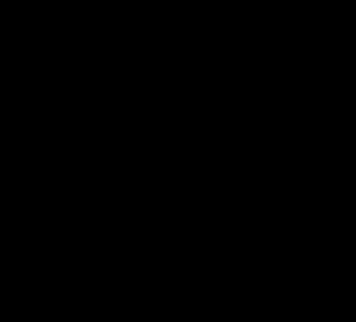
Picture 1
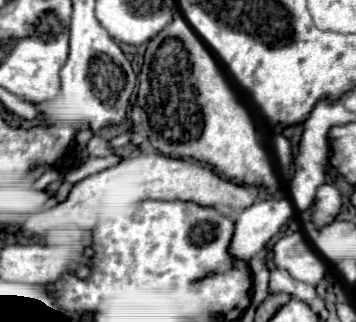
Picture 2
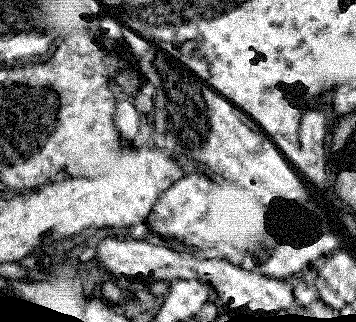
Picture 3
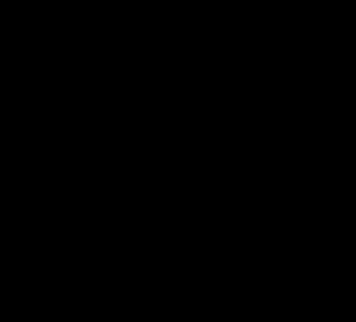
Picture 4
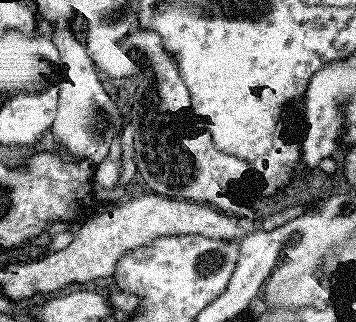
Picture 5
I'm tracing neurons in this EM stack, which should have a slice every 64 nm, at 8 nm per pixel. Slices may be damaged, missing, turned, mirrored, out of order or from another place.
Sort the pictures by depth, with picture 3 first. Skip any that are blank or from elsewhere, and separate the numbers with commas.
3, 5, 2

